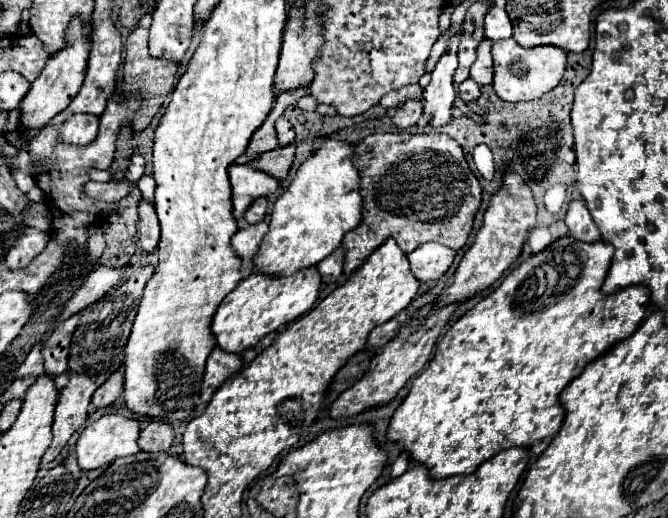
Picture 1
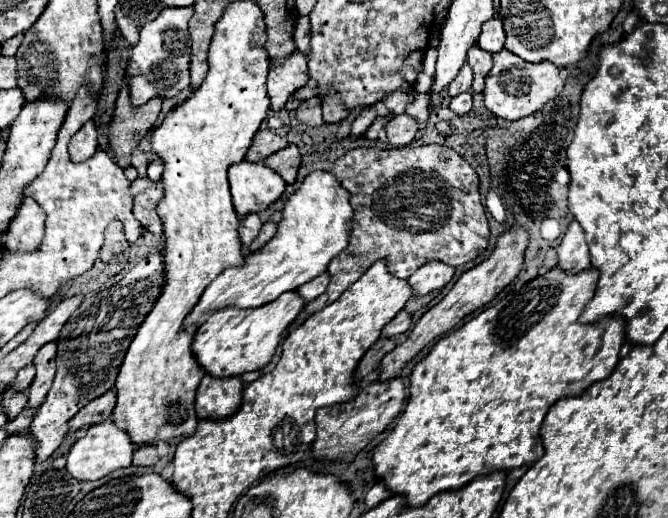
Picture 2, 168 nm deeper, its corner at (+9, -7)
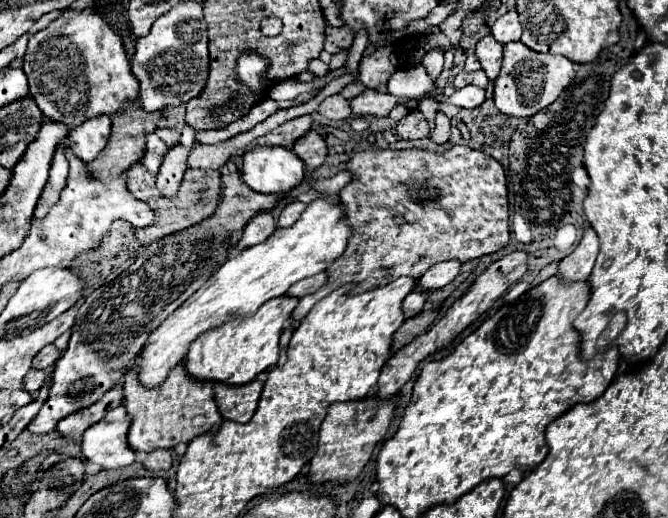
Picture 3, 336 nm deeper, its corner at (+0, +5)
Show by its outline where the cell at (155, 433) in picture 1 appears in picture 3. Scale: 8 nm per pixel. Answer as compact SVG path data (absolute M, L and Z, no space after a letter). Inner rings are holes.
M157 448L157 450L149 452L143 462L145 462L145 468L147 468L147 470L155 470L155 472L167 470L167 468L171 466L171 450L167 450L167 448Z

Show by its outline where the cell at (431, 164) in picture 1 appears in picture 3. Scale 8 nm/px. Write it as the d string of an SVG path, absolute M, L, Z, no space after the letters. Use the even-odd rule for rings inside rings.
M451 146L445 152L407 148L407 150L367 150L357 152L347 162L347 172L351 174L349 186L341 188L339 196L345 204L345 214L353 228L353 238L349 240L345 252L327 268L329 280L315 294L303 296L293 310L293 318L303 320L309 310L327 294L337 290L347 282L355 282L355 292L365 292L367 288L389 284L399 276L421 278L423 272L435 262L443 260L475 260L483 254L491 254L507 246L509 242L509 206L507 206L507 180L501 164L487 156L485 152Z

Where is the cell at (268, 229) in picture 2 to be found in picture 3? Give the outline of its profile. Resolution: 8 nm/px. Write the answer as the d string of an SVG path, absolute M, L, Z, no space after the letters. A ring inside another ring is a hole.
M295 200L295 202L289 202L289 204L283 208L281 216L277 218L277 226L279 226L279 228L285 228L285 226L295 224L295 222L299 220L299 216L301 216L303 208L305 208L305 204L303 204L303 202L297 202L297 200Z

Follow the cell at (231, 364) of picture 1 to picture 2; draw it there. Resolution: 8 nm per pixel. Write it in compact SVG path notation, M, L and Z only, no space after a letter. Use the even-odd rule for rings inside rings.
M204 376L196 392L196 414L204 418L226 418L238 410L242 404L242 380L240 378L212 378Z

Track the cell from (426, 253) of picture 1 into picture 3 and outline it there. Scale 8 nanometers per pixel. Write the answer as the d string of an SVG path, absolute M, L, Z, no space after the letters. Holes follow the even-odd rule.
M445 260L445 262L437 262L433 264L421 278L419 278L419 286L423 286L425 290L433 290L433 288L443 288L447 286L461 270L461 262L459 260Z

